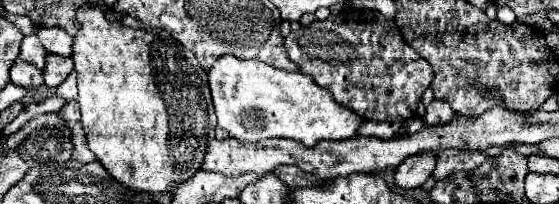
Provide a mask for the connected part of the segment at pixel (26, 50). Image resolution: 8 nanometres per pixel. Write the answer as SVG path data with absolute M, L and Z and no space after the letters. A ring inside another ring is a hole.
M27 35L21 41L21 59L25 59L27 63L33 63L37 69L45 69L45 55L47 51L39 45L37 35Z

